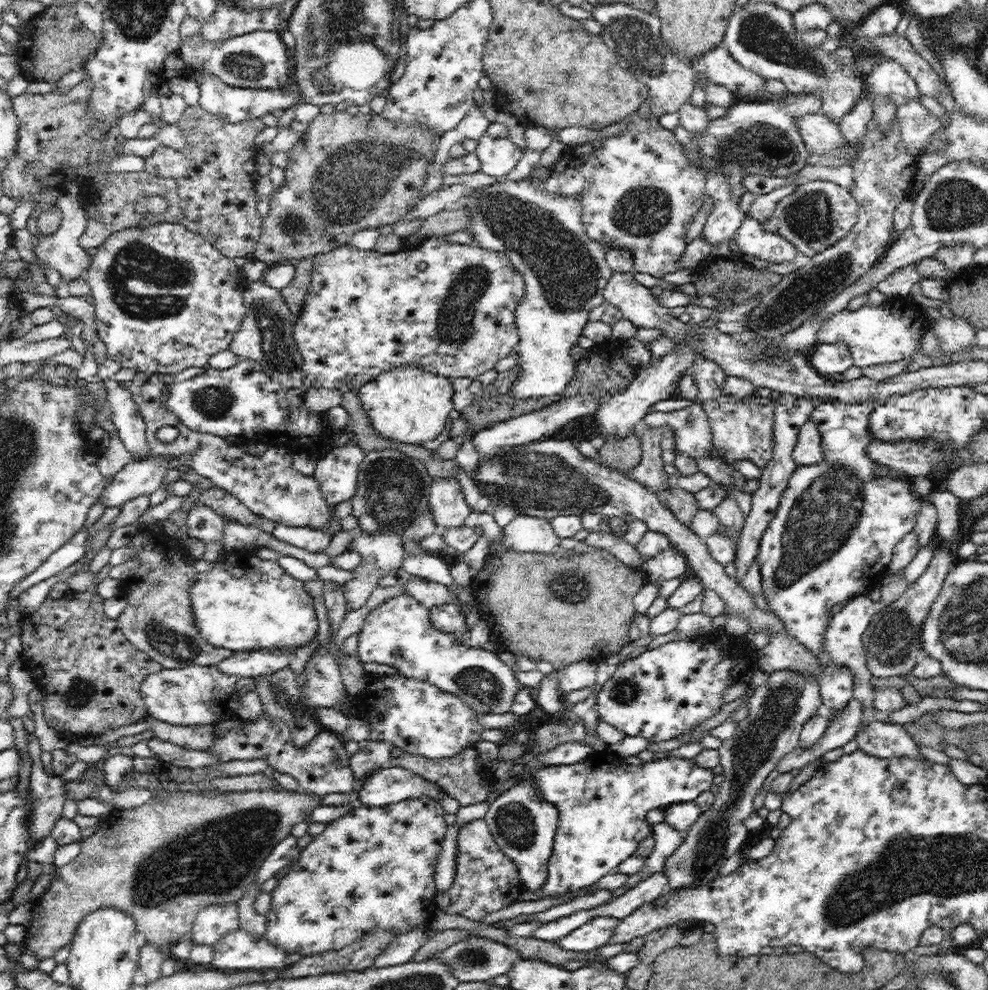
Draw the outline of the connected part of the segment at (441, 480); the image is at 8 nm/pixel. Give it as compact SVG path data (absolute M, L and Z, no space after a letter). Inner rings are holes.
M436 475L431 477L429 506L437 519L437 532L444 526L464 526L464 518L469 516L470 508L462 483L454 475Z

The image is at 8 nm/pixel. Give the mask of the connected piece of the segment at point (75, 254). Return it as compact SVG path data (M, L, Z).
M76 180L67 182L58 191L60 194L56 204L60 205L60 209L64 211L64 220L62 220L60 228L49 235L33 236L29 245L38 262L50 266L52 270L57 270L62 275L62 278L70 282L79 278L81 272L84 272L88 268L88 264L90 264L91 254L80 245L80 238L86 232L86 214L82 209L84 193L82 193L80 181Z

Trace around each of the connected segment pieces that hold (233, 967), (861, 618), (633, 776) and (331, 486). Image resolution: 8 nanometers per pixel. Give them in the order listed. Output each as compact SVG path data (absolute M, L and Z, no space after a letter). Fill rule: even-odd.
M238 925L219 936L212 945L210 966L226 973L238 971L275 971L282 973L290 964L290 951L282 945L274 944L265 935L258 935L252 929Z
M858 595L852 599L848 599L845 606L838 614L834 614L832 624L830 624L830 631L827 635L827 648L829 652L834 655L836 661L846 661L848 667L853 672L853 700L860 703L861 715L858 723L858 732L866 732L874 722L880 717L880 713L874 706L874 693L872 688L872 678L874 673L868 667L868 659L866 659L866 648L863 642L863 637L867 632L874 616L879 614L876 610L876 604L868 595Z
M606 748L602 752L593 752L586 761L578 764L543 766L513 776L516 785L528 785L535 794L541 794L543 802L550 802L558 811L552 858L548 862L548 884L540 892L534 892L541 898L596 884L602 876L610 873L610 870L616 870L624 860L638 852L638 844L652 831L646 819L650 810L664 810L672 803L694 801L713 786L714 770L702 767L696 757L682 758L668 751L668 754L643 761L642 764L627 764L618 753L613 751L613 755L607 755L608 751Z
M349 440L343 446L332 447L326 454L319 455L316 468L311 475L315 478L315 482L318 483L320 493L324 497L324 505L328 507L328 520L317 528L320 533L333 538L341 532L341 519L338 518L338 514L334 510L336 510L336 506L340 506L344 502L353 504L358 495L358 474L360 474L364 458L368 454L369 452L360 447L356 441Z

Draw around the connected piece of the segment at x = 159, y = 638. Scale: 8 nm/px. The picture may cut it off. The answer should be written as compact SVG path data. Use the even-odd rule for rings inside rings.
M159 524L144 525L140 530L142 534L134 533L129 543L134 554L130 558L130 564L134 564L134 568L130 576L120 582L119 592L123 592L124 608L116 619L126 639L142 652L148 653L152 659L162 663L163 668L184 668L191 664L216 665L230 658L232 651L208 645L206 640L198 635L198 629L193 623L191 604L187 598L187 584L197 570L195 559L191 557L185 544L180 539L168 536Z

